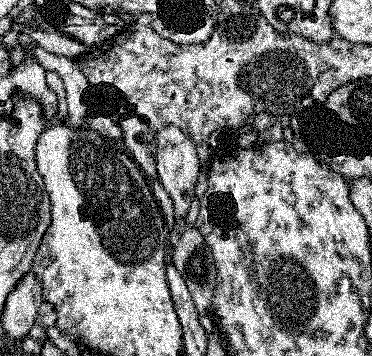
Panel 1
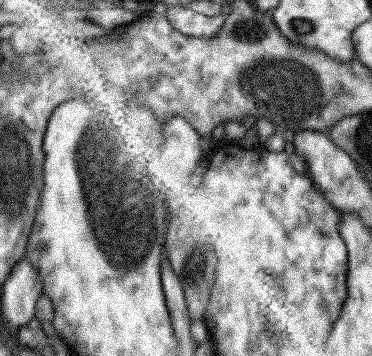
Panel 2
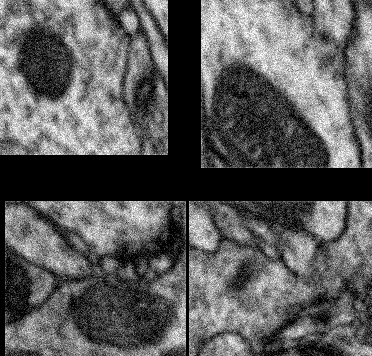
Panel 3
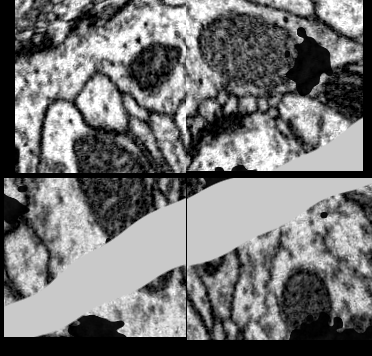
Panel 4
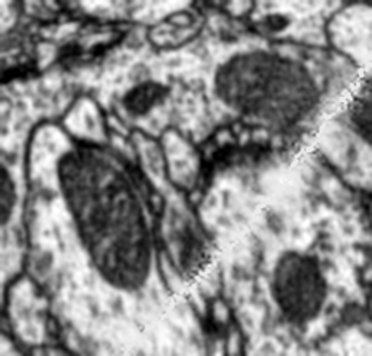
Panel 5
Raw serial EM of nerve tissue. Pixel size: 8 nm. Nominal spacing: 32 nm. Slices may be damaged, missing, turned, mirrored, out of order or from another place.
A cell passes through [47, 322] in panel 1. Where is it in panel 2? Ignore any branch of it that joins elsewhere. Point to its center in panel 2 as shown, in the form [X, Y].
[45, 311]

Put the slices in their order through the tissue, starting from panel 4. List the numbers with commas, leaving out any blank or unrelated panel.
4, 5, 3, 2, 1

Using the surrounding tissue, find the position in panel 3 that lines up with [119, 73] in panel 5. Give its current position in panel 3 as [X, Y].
[267, 300]

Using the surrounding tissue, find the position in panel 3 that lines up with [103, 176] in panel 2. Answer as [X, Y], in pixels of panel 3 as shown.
[288, 148]

